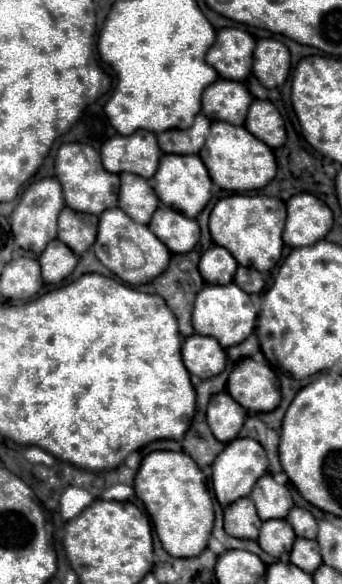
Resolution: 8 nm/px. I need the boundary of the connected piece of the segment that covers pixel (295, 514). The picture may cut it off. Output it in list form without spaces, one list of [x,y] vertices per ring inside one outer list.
[[[292,508],[292,512],[286,516],[286,520],[292,524],[296,536],[302,536],[302,538],[316,538],[316,528],[318,528],[318,522],[314,520],[314,516],[304,510],[304,508]]]

